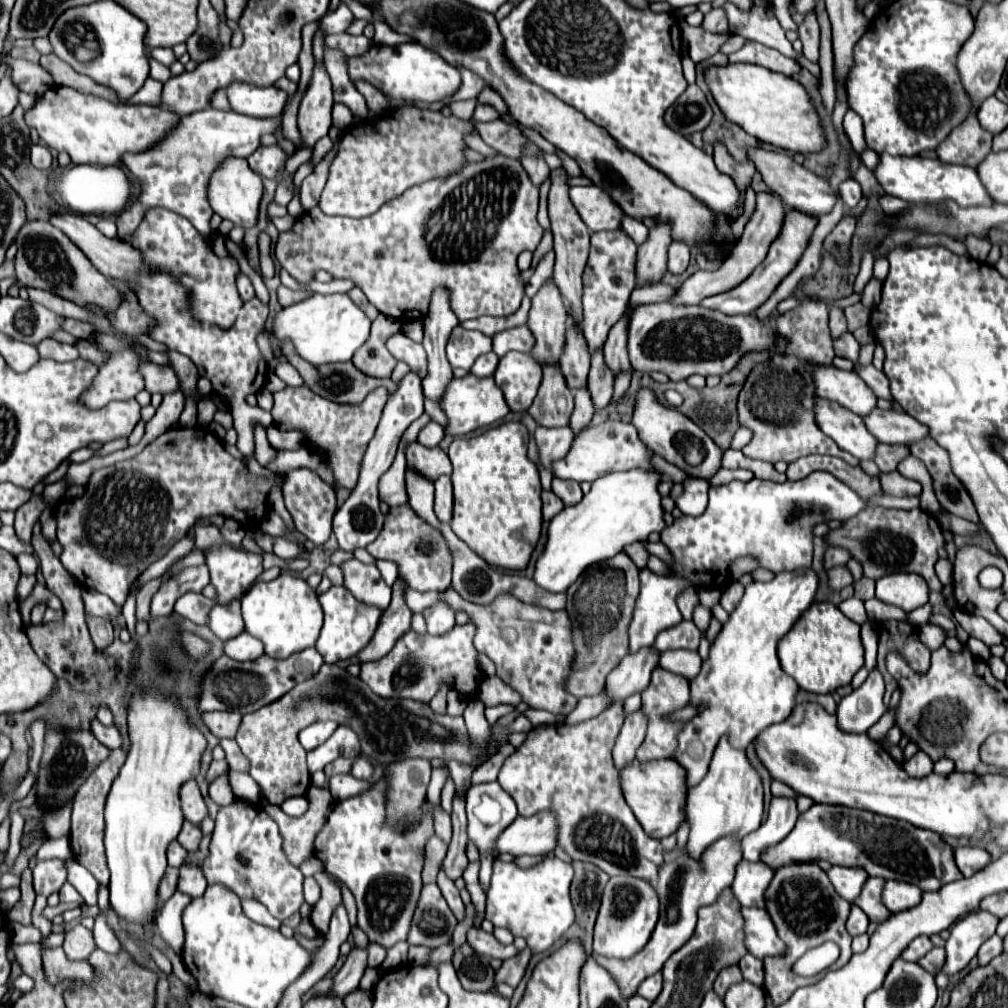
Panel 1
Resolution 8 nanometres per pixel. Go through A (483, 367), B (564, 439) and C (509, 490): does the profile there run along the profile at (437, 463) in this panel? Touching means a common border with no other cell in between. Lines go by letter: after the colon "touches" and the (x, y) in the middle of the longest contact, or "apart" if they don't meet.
A: apart
B: apart
C: touches (451, 463)

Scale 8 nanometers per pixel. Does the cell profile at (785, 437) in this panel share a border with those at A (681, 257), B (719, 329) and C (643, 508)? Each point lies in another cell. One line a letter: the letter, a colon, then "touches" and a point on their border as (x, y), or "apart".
A: apart
B: touches (780, 339)
C: apart

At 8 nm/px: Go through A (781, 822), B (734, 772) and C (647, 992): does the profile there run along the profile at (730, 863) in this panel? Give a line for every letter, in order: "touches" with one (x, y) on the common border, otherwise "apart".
A: touches (741, 849)
B: touches (711, 844)
C: touches (645, 978)

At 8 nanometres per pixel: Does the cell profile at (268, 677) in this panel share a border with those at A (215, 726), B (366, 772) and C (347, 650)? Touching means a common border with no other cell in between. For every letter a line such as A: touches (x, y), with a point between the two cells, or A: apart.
A: touches (225, 710)
B: apart
C: touches (319, 654)

